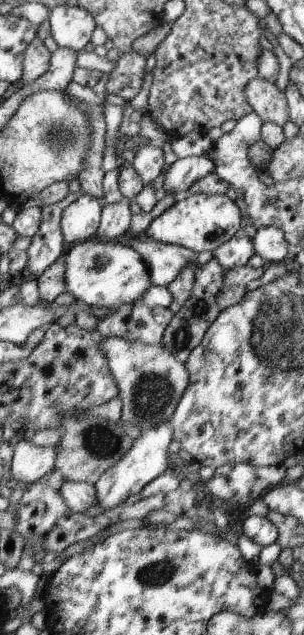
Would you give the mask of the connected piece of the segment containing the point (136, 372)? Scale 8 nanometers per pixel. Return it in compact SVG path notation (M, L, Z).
M114 336L100 341L98 351L104 355L114 378L116 398L122 404L119 417L122 423L131 423L144 431L172 419L176 403L188 385L188 371L183 363L176 361L160 345L141 344Z

